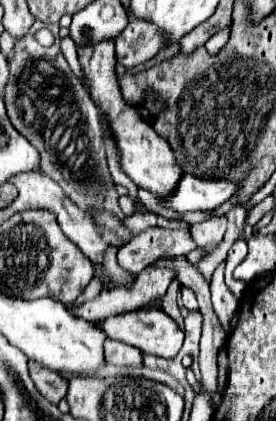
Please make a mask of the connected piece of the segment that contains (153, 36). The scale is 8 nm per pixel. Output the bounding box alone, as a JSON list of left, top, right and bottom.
[115,18,163,68]

